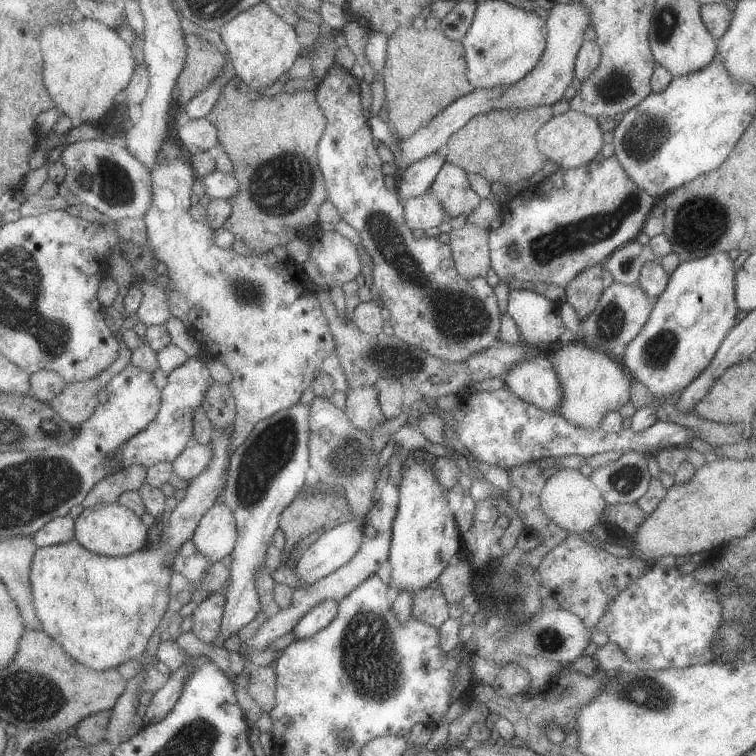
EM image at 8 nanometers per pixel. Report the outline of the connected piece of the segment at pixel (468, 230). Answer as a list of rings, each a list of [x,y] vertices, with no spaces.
[[[466,224],[448,232],[454,270],[465,279],[484,277],[490,269],[488,230]]]

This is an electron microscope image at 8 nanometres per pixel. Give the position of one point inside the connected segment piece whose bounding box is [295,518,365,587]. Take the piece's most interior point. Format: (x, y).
(336, 547)

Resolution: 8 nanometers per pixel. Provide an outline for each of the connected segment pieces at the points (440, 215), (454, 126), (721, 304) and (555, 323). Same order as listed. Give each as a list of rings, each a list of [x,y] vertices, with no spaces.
[[[428,190],[423,195],[410,197],[405,200],[405,219],[411,229],[438,227],[448,220],[444,207],[431,195]]]
[[[557,4],[549,10],[546,20],[546,46],[542,56],[535,67],[521,80],[505,87],[491,89],[474,89],[466,96],[455,100],[452,105],[447,106],[441,113],[432,119],[424,128],[418,129],[411,137],[398,140],[399,151],[392,156],[392,163],[395,165],[395,176],[408,165],[434,154],[436,151],[444,150],[449,137],[473,117],[492,109],[527,109],[542,105],[554,105],[563,96],[564,90],[570,85],[574,76],[574,63],[580,45],[584,42],[585,29],[590,26],[590,13],[583,5]]]
[[[723,252],[679,262],[645,325],[627,344],[620,360],[632,380],[644,385],[652,396],[680,394],[708,367],[723,338],[737,324],[735,272],[731,258]]]
[[[529,286],[509,290],[507,314],[518,327],[520,341],[528,346],[553,344],[565,332],[560,320],[559,304],[541,294],[535,294]]]

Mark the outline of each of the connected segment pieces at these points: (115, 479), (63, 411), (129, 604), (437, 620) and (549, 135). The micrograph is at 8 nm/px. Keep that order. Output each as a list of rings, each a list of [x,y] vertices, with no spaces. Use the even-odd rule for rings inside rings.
[[[132,465],[121,469],[118,473],[101,480],[89,497],[81,504],[84,509],[98,505],[118,503],[119,498],[128,491],[140,491],[146,484],[148,467]]]
[[[128,347],[121,350],[121,358],[109,369],[106,369],[100,377],[89,381],[69,383],[65,391],[59,394],[50,406],[75,428],[81,426],[100,406],[99,392],[107,391],[106,387],[111,383],[111,380],[132,364],[131,356],[132,351]]]
[[[216,428],[210,443],[213,448],[212,462],[189,484],[186,498],[171,512],[162,539],[159,538],[159,542],[152,548],[145,548],[123,557],[105,557],[93,553],[76,539],[66,544],[39,548],[30,577],[36,616],[42,623],[45,633],[61,642],[61,646],[65,646],[67,655],[71,655],[77,662],[92,670],[104,672],[118,669],[131,660],[139,659],[148,650],[149,640],[161,626],[165,614],[170,611],[169,602],[173,599],[169,563],[172,564],[173,570],[173,563],[179,555],[179,550],[194,538],[201,520],[213,506],[216,506],[219,494],[227,487],[234,452],[231,450],[232,434],[229,429],[221,431]]]
[[[423,588],[412,594],[410,616],[429,627],[439,629],[448,618],[447,602],[437,588]]]
[[[568,109],[567,112],[552,116],[535,134],[538,150],[548,160],[552,160],[561,169],[578,168],[593,161],[601,151],[603,132],[600,130],[596,118]]]

